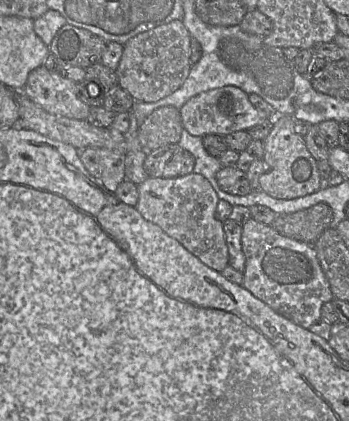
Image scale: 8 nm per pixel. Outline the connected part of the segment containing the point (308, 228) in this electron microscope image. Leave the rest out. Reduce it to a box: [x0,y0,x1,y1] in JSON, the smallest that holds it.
[270,203,333,244]

